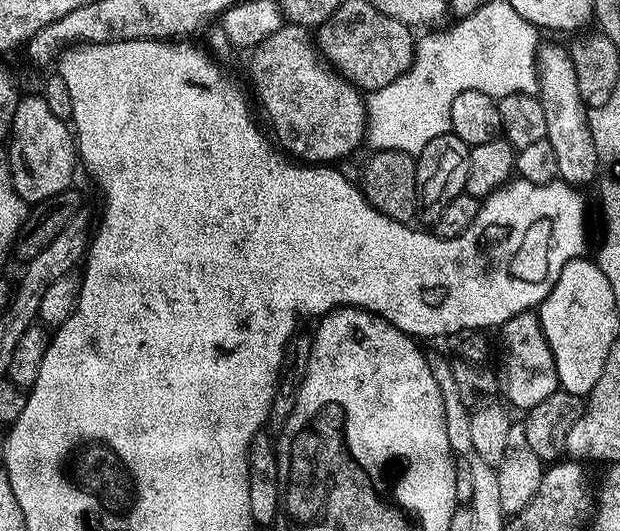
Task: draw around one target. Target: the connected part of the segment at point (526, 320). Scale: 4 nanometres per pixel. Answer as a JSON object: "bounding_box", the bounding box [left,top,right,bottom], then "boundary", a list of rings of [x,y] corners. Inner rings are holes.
{"bounding_box":[498,310,560,413],"boundary":[[[535,310],[523,311],[498,328],[500,343],[504,346],[504,375],[502,374],[502,395],[505,395],[521,413],[541,404],[560,387],[555,369],[554,355],[547,344],[540,319]]]}

